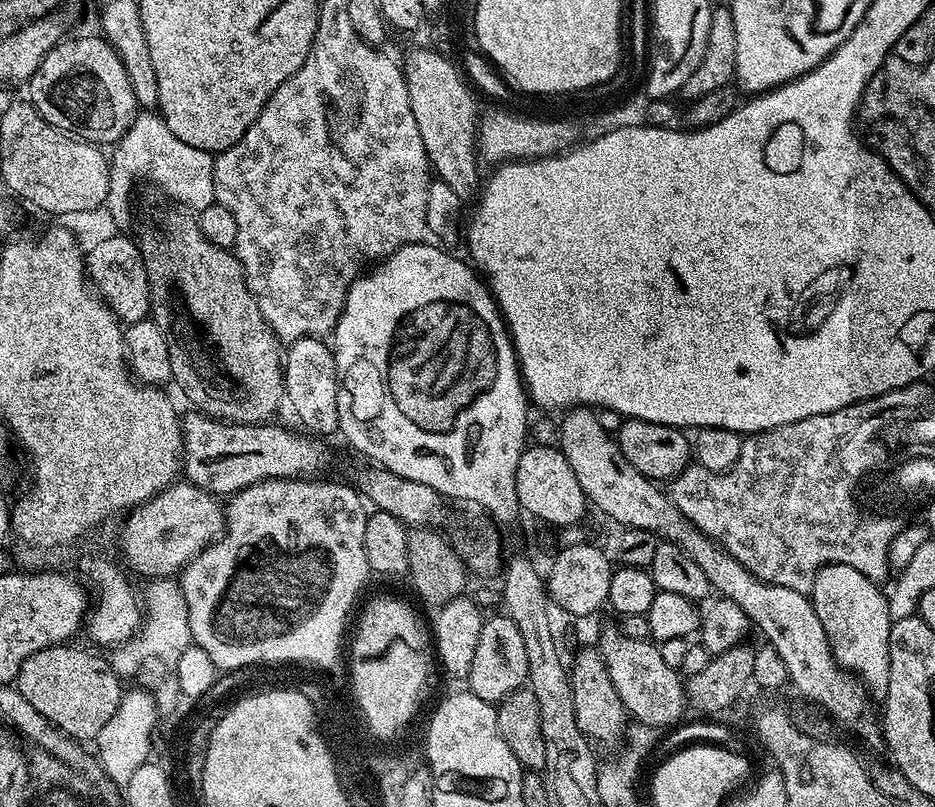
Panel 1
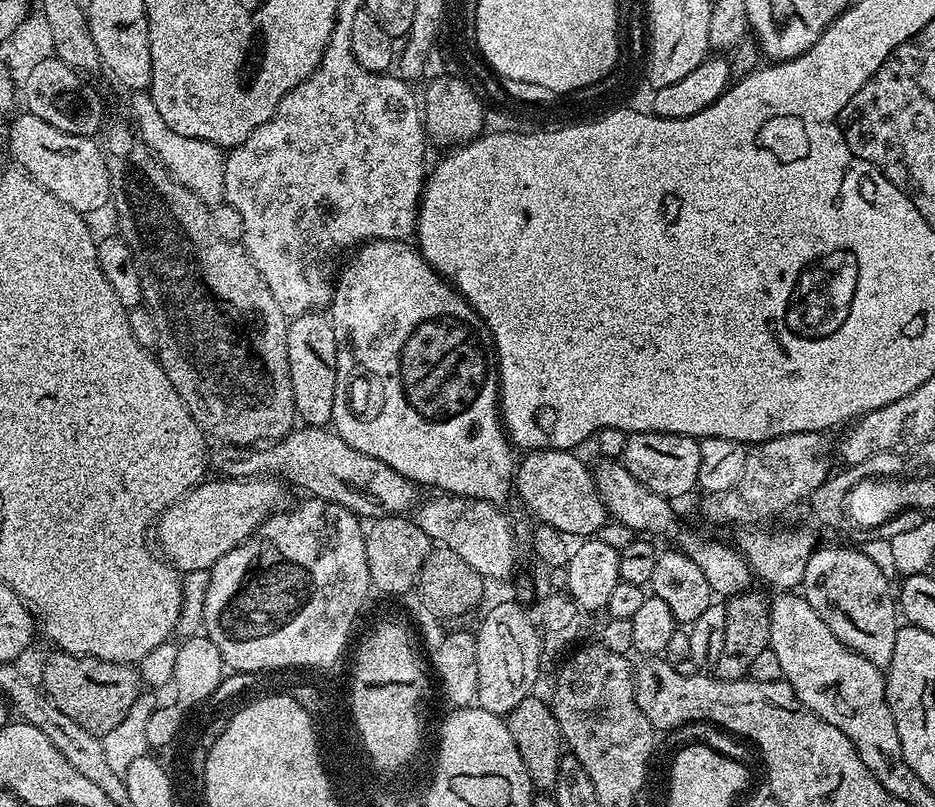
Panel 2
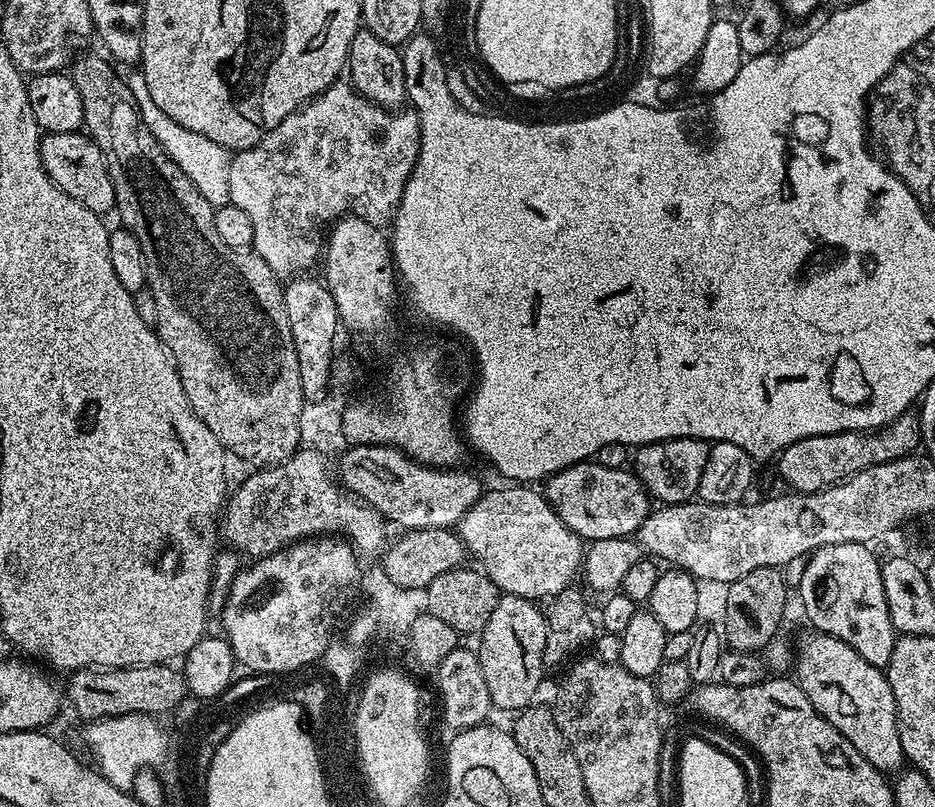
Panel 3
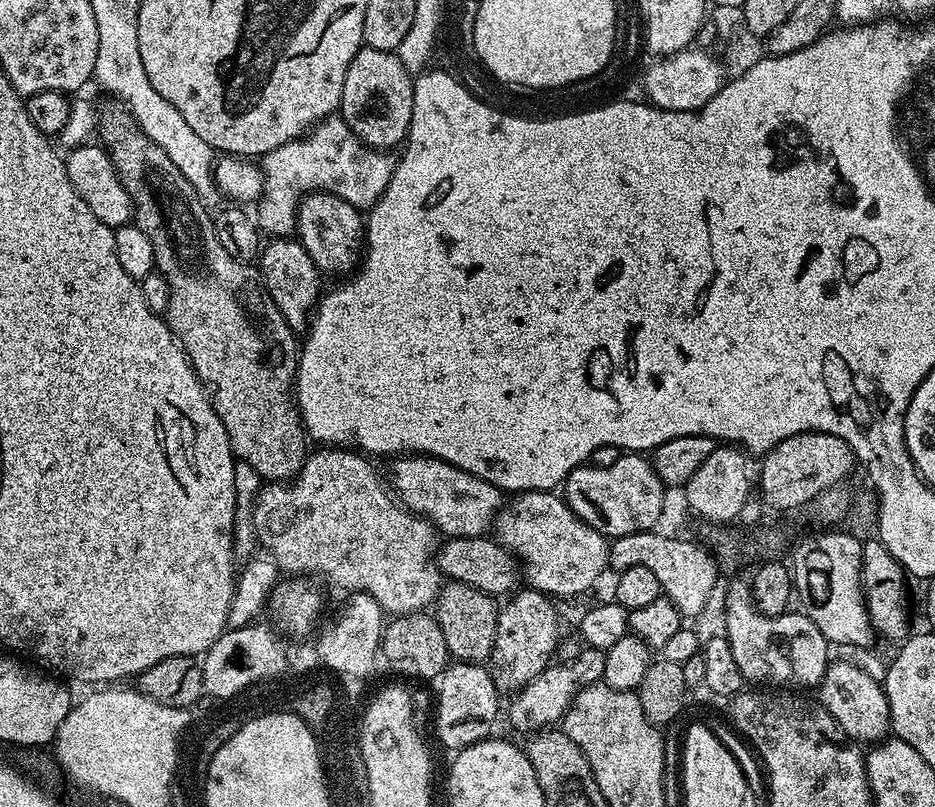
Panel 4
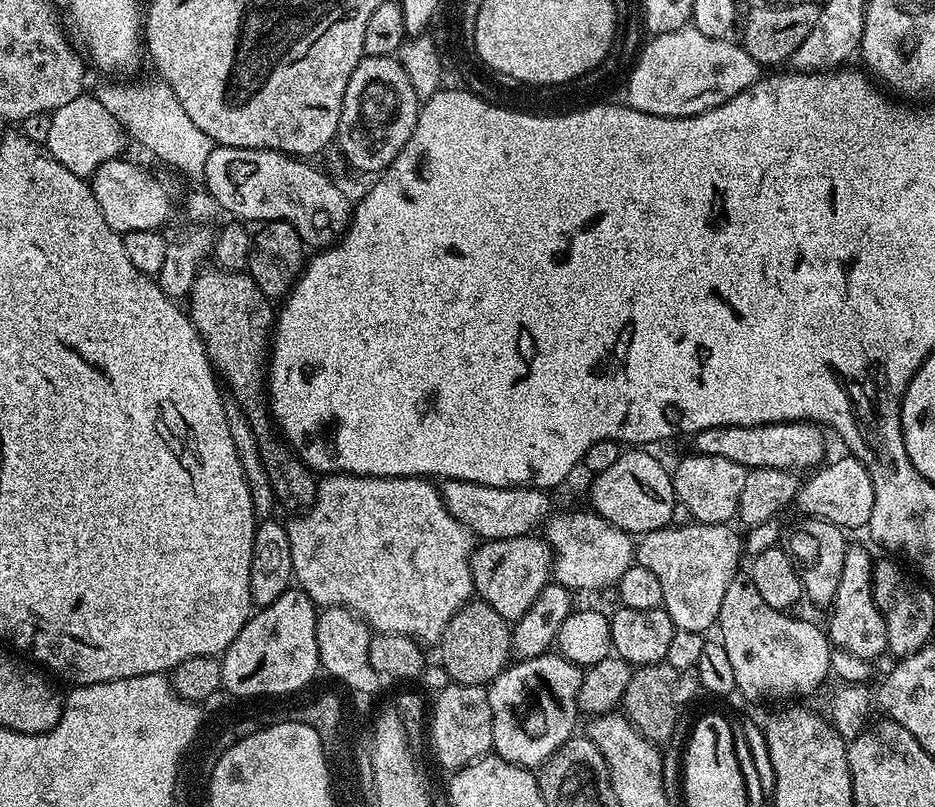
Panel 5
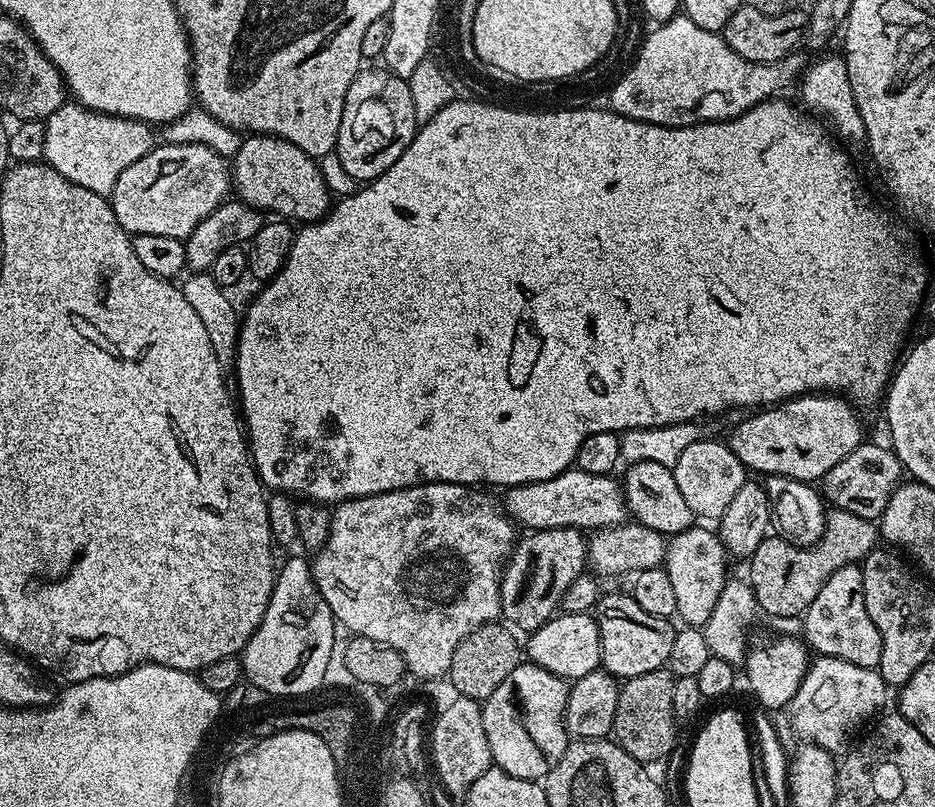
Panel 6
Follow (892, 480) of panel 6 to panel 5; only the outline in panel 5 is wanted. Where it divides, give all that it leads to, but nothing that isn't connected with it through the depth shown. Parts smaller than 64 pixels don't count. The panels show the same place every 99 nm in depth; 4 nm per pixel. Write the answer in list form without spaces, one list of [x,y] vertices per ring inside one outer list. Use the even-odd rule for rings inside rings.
[[[844,454],[841,460],[827,464],[817,467],[809,475],[813,476],[799,485],[794,508],[805,517],[825,520],[838,525],[842,530],[863,529],[870,514],[874,514],[874,482],[870,480],[866,466],[851,454]]]

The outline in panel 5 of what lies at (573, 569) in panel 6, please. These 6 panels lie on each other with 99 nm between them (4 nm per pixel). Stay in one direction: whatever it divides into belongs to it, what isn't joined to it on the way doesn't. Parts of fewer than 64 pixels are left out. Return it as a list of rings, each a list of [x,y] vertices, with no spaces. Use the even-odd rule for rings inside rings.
[[[529,534],[518,538],[483,541],[472,552],[471,574],[477,597],[509,622],[520,620],[549,583],[553,573],[552,549],[543,537],[535,536]]]

